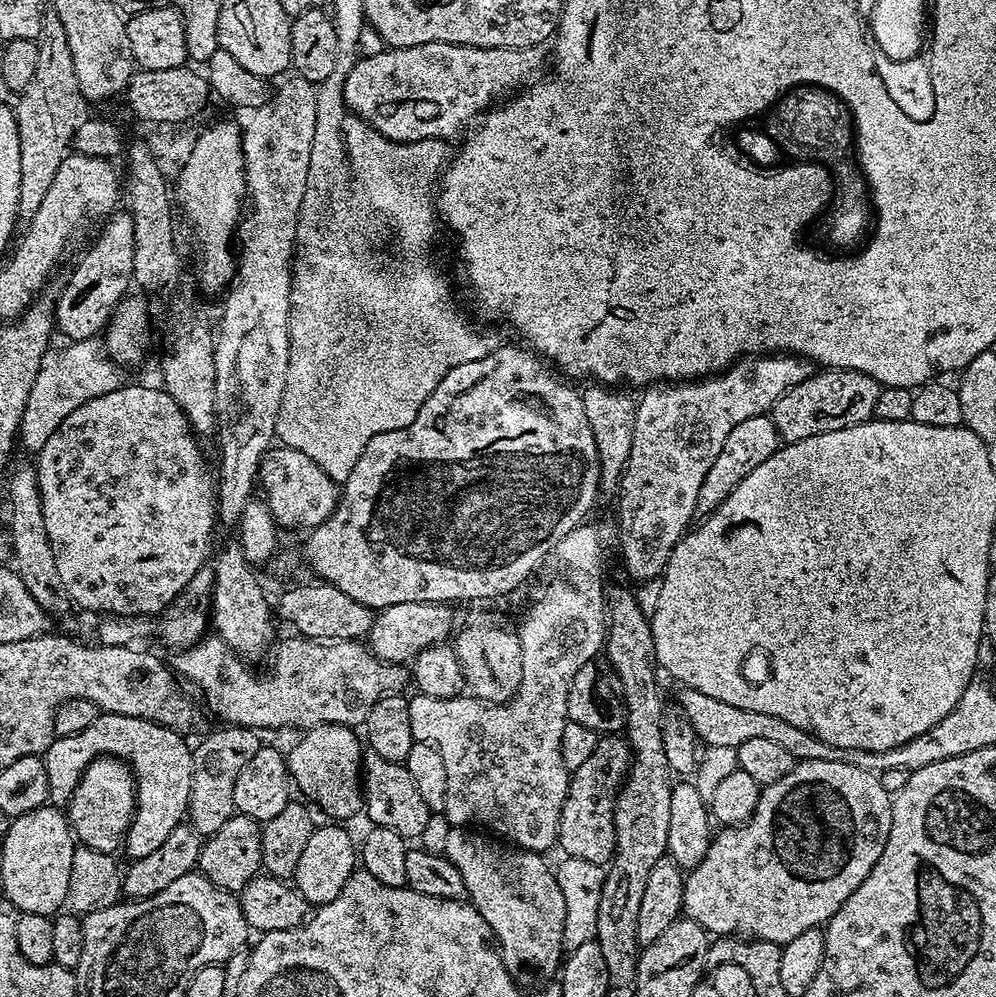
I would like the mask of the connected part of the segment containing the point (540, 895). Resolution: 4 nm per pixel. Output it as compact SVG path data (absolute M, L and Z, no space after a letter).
M452 826L443 855L462 874L467 899L491 928L502 962L510 973L518 974L525 968L548 976L561 967L566 902L562 890L558 890L553 865L548 865L541 853L509 846L468 826Z

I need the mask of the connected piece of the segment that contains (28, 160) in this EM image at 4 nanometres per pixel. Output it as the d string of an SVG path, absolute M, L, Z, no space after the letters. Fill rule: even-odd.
M51 8L45 9L36 41L39 46L37 67L26 90L19 93L14 104L21 149L17 221L24 226L33 220L46 191L50 188L50 183L53 182L54 175L58 172L58 166L68 155L82 114L82 97L74 73L74 62L66 39L65 26Z

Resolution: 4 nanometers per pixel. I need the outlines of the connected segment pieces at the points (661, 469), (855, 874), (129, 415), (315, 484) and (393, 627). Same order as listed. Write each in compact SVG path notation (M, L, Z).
M757 354L737 360L722 372L691 382L657 383L645 391L649 392L644 397L639 397L634 418L634 446L630 446L630 458L620 479L620 505L616 508L616 520L620 523L620 556L633 581L654 580L663 573L673 546L689 531L692 516L697 515L698 490L722 451L726 434L730 434L738 422L746 422L746 418L771 413L774 402L782 398L784 391L810 378L813 371L812 361L802 356Z
M801 760L793 763L790 774L786 778L778 778L778 782L765 784L760 789L758 806L746 824L739 826L724 826L711 837L711 844L705 857L699 865L685 875L683 915L687 919L698 922L707 932L716 938L751 938L765 940L781 946L790 942L790 938L798 938L798 934L806 934L806 930L827 925L828 920L862 886L866 874L874 870L874 862L882 858L882 850L890 838L890 822L892 821L892 796L884 789L879 775L867 772L844 760Z
M127 384L98 398L90 398L90 402L82 402L82 406L78 406L78 410L74 410L74 414L70 414L70 418L66 418L62 426L58 426L54 434L50 434L50 438L46 438L46 446L42 446L42 450L35 457L34 465L46 534L49 535L55 565L58 566L59 577L62 578L71 603L88 612L148 618L151 617L151 612L162 611L180 591L183 593L195 572L205 567L204 555L208 552L208 539L212 536L212 526L215 527L218 522L217 481L214 479L213 469L211 472L204 461L204 452L200 449L201 441L193 435L186 414L178 406L178 402L174 402L174 398L170 398L170 394L163 387L147 388L144 384Z
M283 446L269 448L268 453L264 455L264 461L260 463L258 484L261 489L264 487L263 499L267 500L268 509L281 529L311 530L316 528L322 522L326 522L326 518L330 518L330 514L334 514L336 504L340 501L341 489L338 487L337 481L332 480L330 474L326 474L326 470L322 470L322 466L318 466L318 462L314 462L314 458L306 458L306 454L302 454L302 450L293 448Z
M398 602L398 606L381 608L375 613L375 620L367 634L366 643L380 660L391 664L415 661L422 650L435 644L443 644L453 635L450 609L448 604L430 602Z

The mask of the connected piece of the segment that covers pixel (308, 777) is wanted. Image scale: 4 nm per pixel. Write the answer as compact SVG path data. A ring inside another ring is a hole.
M319 724L307 729L300 740L292 749L286 752L288 774L295 791L300 791L309 801L316 800L316 804L325 812L325 817L336 822L348 822L355 812L363 813L364 789L362 787L362 740L359 735L355 736L353 729L346 724Z

